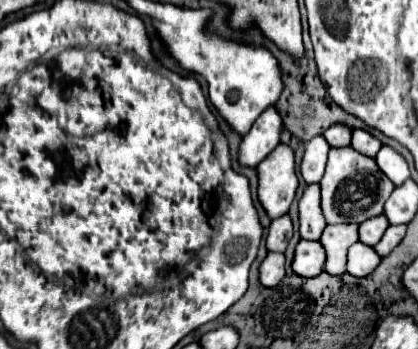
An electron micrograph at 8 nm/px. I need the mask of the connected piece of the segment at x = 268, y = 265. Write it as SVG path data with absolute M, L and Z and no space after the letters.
M270 252L260 264L260 284L264 288L274 288L284 278L284 254Z

